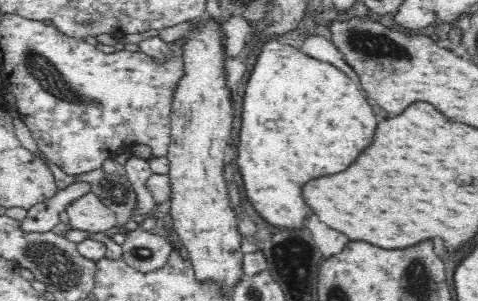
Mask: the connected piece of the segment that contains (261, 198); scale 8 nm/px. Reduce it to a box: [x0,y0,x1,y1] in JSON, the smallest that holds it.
[237,39,379,229]

